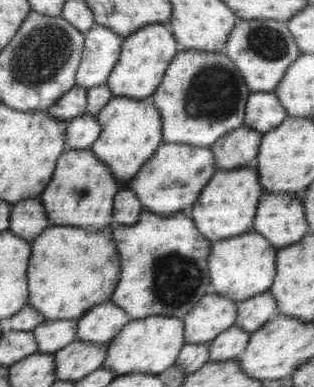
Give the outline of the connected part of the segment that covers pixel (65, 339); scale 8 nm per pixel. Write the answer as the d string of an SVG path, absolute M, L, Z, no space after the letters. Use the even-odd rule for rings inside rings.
M78 319L45 320L31 332L37 341L38 352L53 355L64 346L77 340Z

